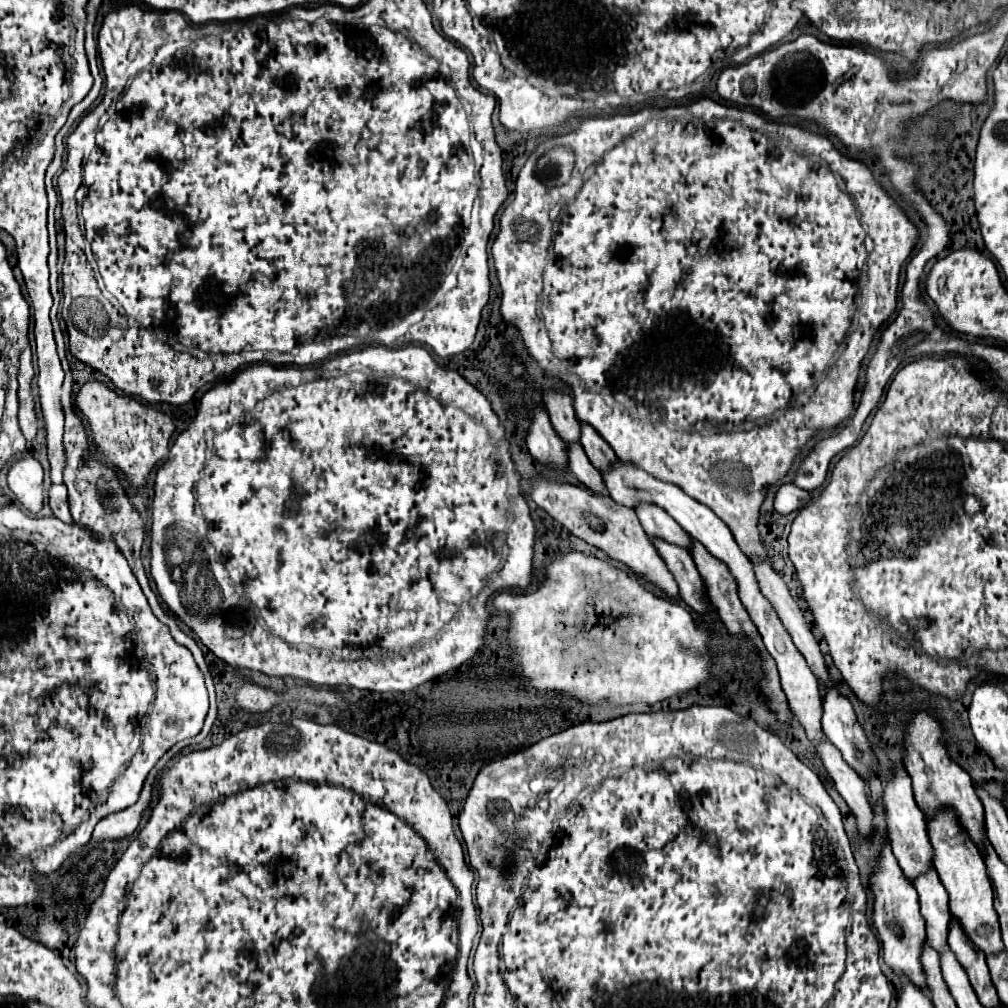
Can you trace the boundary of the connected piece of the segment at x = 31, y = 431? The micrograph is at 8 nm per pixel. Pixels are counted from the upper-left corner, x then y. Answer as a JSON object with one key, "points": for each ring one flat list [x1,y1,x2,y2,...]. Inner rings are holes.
{"points":[[25,348,21,354,21,372,19,372,19,424,27,440,33,440,37,436,37,412,31,394,33,376,35,370,31,364,31,348]]}

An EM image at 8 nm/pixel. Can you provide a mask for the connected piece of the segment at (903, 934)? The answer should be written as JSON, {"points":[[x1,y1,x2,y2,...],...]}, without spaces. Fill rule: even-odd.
{"points":[[887,844,881,852,881,858,877,862,877,870,871,876,871,892,875,894,875,908,873,908,873,922,877,926,881,944,883,944,883,960,885,964,897,974,909,980,913,986,927,990,925,982,925,970,921,966,921,948,925,944,925,920,919,914,919,898,911,882,901,874,901,868,897,868,897,860,893,858,891,846]]}

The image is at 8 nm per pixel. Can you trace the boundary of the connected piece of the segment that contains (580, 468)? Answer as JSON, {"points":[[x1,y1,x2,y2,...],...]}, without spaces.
{"points":[[581,444,567,446,569,448,569,470,577,476,581,484,585,484,593,494,597,496,609,496,607,486,601,478,601,472,589,462,585,450,581,450]]}

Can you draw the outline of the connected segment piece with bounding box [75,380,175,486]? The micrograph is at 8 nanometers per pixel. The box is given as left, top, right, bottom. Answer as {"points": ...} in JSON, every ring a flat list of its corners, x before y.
{"points":[[97,380,83,384,75,398,75,404,87,416,95,446,103,454,107,464,123,470,127,480,135,486,139,486,151,472,151,468,167,456,175,424,159,410,149,410,129,396,119,396]]}

